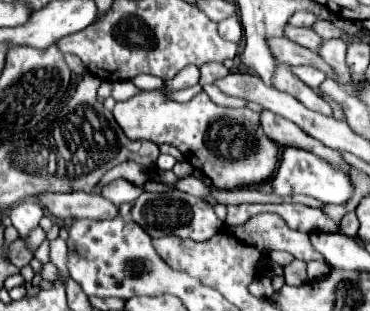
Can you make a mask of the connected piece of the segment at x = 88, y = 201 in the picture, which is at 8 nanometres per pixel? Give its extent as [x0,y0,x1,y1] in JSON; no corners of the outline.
[36,193,118,219]

